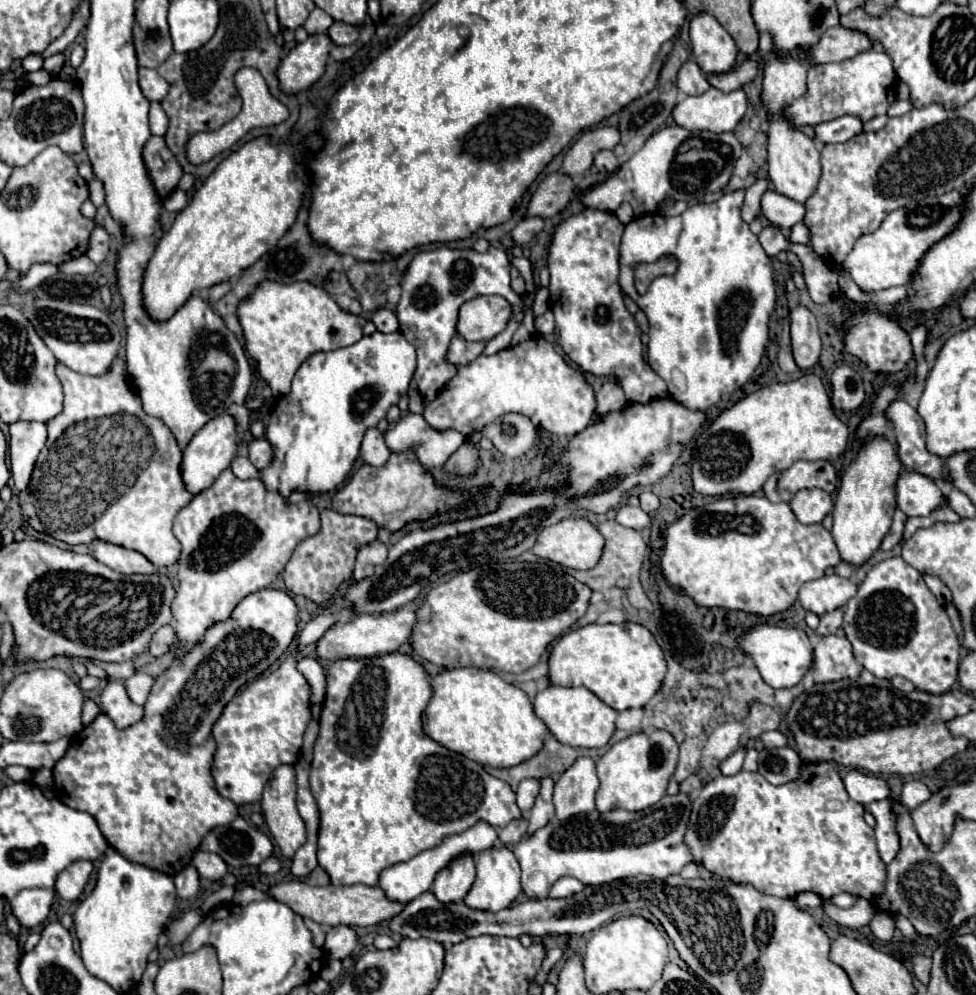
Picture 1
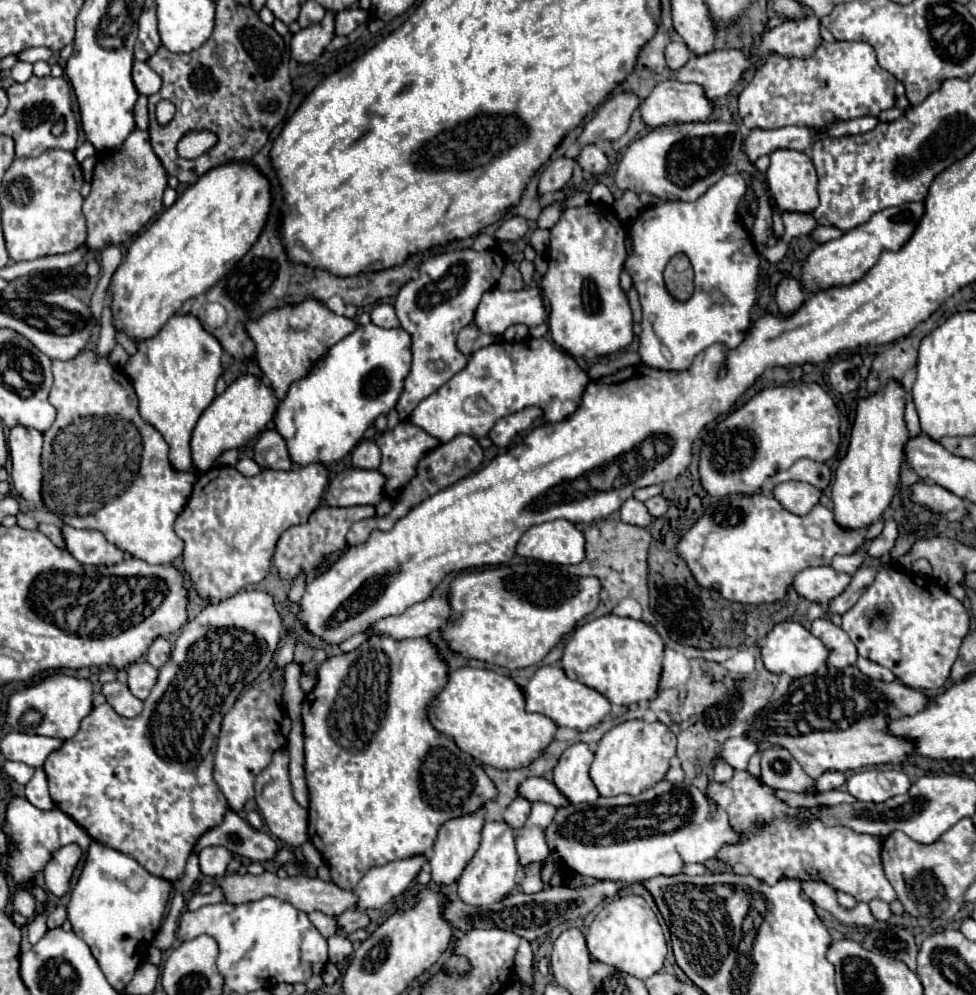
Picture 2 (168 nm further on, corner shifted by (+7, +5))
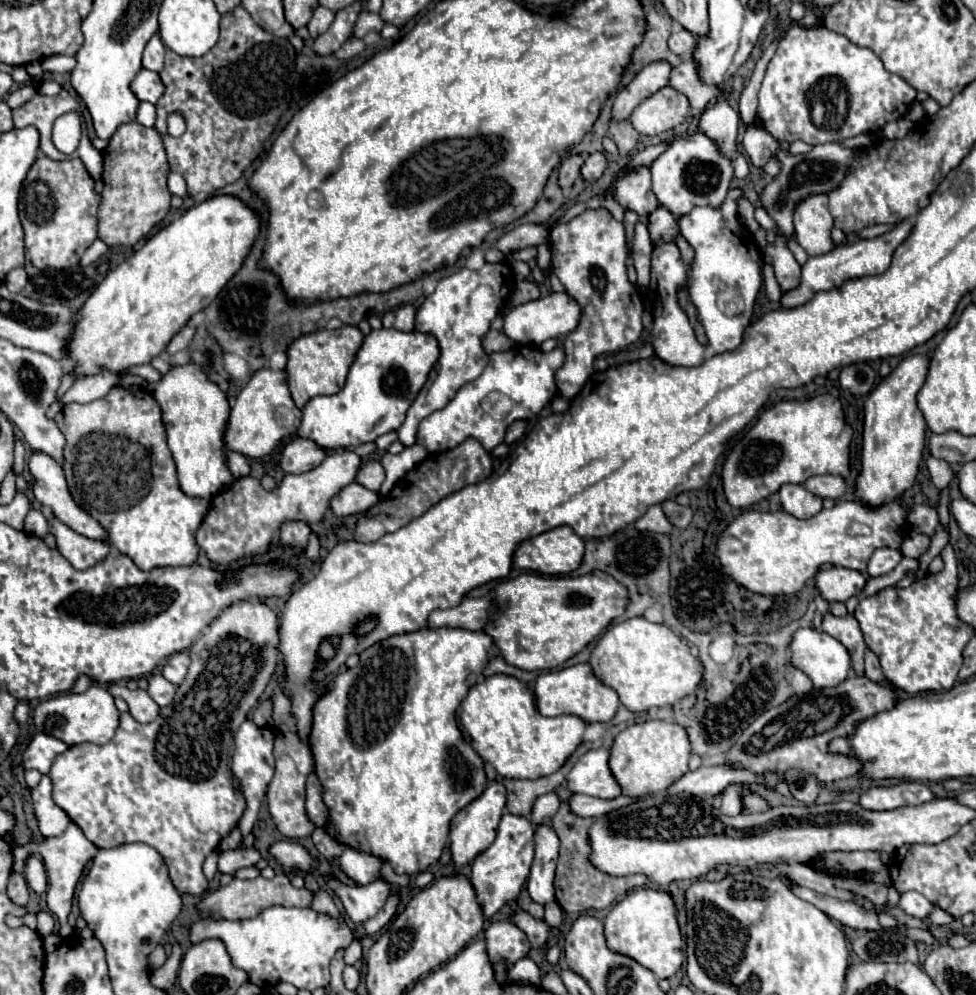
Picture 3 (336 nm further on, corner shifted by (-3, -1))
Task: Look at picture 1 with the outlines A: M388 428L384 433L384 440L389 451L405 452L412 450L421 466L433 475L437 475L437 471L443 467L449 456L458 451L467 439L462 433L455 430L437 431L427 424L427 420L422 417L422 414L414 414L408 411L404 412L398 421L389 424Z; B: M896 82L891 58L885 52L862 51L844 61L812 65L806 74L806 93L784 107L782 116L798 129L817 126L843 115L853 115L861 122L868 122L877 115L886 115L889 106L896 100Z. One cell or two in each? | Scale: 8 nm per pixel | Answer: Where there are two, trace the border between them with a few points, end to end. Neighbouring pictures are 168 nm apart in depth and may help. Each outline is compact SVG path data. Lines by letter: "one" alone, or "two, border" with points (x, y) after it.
A: one
B: one

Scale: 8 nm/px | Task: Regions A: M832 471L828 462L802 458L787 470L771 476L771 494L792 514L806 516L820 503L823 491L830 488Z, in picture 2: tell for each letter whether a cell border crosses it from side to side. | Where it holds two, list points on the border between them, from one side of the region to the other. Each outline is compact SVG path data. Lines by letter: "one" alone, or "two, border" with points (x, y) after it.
A: two, border (772, 487), (784, 481), (798, 480), (811, 483), (822, 491)

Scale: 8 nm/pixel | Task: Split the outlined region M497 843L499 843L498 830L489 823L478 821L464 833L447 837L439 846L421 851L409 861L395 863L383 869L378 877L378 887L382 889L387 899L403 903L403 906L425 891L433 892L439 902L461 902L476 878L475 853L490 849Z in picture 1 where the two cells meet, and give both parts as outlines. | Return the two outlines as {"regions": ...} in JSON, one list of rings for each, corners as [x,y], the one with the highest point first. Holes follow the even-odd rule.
{"regions":[[[[478,821],[476,825],[473,825],[473,827],[470,827],[464,833],[447,837],[439,846],[421,851],[419,855],[415,855],[409,861],[395,863],[395,865],[383,869],[378,877],[378,887],[382,889],[387,899],[403,903],[404,906],[406,903],[410,903],[410,901],[425,893],[425,891],[430,891],[437,873],[449,864],[450,861],[453,861],[455,857],[463,853],[475,855],[479,851],[490,849],[497,845],[497,843],[499,843],[498,830],[489,825],[489,823]]],[[[463,853],[437,873],[430,891],[439,902],[461,902],[471,889],[475,878],[474,855]]]]}

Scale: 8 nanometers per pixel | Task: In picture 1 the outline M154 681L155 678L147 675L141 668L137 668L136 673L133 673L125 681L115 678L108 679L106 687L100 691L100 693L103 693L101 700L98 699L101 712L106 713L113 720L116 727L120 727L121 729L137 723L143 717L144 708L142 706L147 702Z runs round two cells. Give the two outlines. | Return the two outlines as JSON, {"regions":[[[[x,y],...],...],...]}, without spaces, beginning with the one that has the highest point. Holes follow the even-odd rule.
{"regions":[[[[137,668],[129,679],[124,681],[126,691],[133,703],[144,705],[147,702],[151,688],[153,688],[155,678],[147,675],[141,668]]],[[[111,678],[108,679],[106,687],[101,691],[101,700],[98,703],[102,713],[109,716],[116,727],[125,729],[130,727],[143,717],[144,708],[131,701],[124,681]]]]}

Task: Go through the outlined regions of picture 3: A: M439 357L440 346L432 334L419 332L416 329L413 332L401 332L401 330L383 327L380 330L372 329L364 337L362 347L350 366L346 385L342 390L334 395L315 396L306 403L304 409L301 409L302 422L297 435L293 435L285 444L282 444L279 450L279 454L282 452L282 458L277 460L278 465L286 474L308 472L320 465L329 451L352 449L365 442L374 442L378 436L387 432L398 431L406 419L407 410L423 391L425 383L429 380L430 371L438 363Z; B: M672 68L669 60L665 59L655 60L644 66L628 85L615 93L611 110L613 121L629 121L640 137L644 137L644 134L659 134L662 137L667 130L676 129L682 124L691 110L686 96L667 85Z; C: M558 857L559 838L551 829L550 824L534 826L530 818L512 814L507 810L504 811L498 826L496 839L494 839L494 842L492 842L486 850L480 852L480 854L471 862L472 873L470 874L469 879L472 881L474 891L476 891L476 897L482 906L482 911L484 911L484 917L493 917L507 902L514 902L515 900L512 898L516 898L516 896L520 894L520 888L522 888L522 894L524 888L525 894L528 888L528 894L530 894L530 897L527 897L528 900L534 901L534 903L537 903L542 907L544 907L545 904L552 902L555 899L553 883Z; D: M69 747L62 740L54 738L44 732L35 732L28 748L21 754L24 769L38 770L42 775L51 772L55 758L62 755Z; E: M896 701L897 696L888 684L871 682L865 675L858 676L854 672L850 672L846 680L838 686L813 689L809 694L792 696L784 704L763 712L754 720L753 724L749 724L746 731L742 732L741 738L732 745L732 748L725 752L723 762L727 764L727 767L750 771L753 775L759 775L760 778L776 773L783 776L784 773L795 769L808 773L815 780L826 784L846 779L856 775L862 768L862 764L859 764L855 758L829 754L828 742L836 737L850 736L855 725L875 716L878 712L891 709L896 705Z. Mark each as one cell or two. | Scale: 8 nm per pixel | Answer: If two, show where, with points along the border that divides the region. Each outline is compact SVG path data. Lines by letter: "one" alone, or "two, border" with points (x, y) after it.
A: two, border (297, 435), (312, 439), (328, 451)
B: two, border (667, 85), (648, 95), (629, 114), (629, 120)
C: two, border (535, 826), (533, 835), (534, 853), (525, 887)
D: one
E: one

